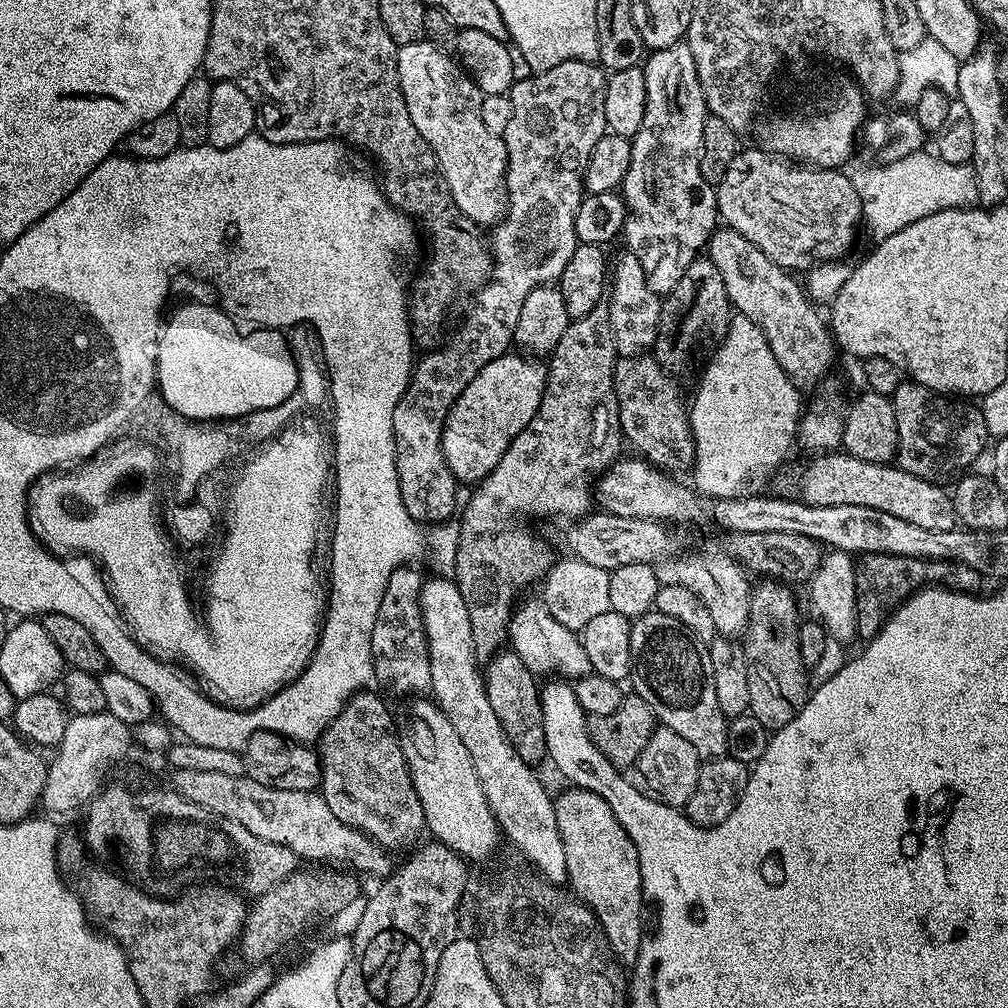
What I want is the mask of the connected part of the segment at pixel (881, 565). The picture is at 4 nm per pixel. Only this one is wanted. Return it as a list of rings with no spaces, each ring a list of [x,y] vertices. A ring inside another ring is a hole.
[[[865,552],[855,561],[856,566],[856,635],[867,642],[880,633],[880,627],[887,622],[893,608],[913,592],[929,586],[943,586],[955,592],[979,593],[985,577],[974,566],[953,560],[927,560],[906,558],[894,554]]]

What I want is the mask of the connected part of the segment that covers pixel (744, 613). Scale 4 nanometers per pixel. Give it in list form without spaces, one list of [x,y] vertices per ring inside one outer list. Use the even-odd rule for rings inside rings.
[[[723,551],[696,552],[693,556],[673,559],[656,568],[656,577],[666,586],[686,586],[706,606],[714,622],[717,633],[724,638],[736,638],[736,635],[748,624],[748,615],[754,612],[754,604],[748,600],[748,580],[745,569],[735,563],[731,556]],[[745,576],[745,577],[744,577]]]

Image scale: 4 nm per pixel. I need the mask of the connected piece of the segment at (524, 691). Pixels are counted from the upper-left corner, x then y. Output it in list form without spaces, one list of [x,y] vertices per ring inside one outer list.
[[[511,650],[497,652],[487,661],[482,675],[486,698],[490,698],[490,706],[494,714],[498,714],[498,722],[515,748],[516,755],[521,756],[530,765],[539,765],[539,760],[543,761],[548,751],[540,705],[541,685],[537,677],[533,676],[530,670],[526,670],[526,662],[522,662],[522,658],[518,658],[518,654]]]

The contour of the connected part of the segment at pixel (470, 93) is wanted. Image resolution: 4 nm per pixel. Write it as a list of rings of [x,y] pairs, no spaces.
[[[427,39],[397,47],[398,78],[400,89],[406,102],[406,110],[410,110],[410,118],[414,121],[418,134],[426,138],[430,150],[440,167],[440,173],[446,178],[446,186],[450,186],[450,194],[454,202],[469,216],[475,224],[492,226],[503,217],[506,207],[506,189],[504,187],[504,171],[508,168],[508,155],[504,145],[504,137],[490,134],[482,123],[482,102],[485,94],[455,59],[447,56],[443,47],[437,46]]]

